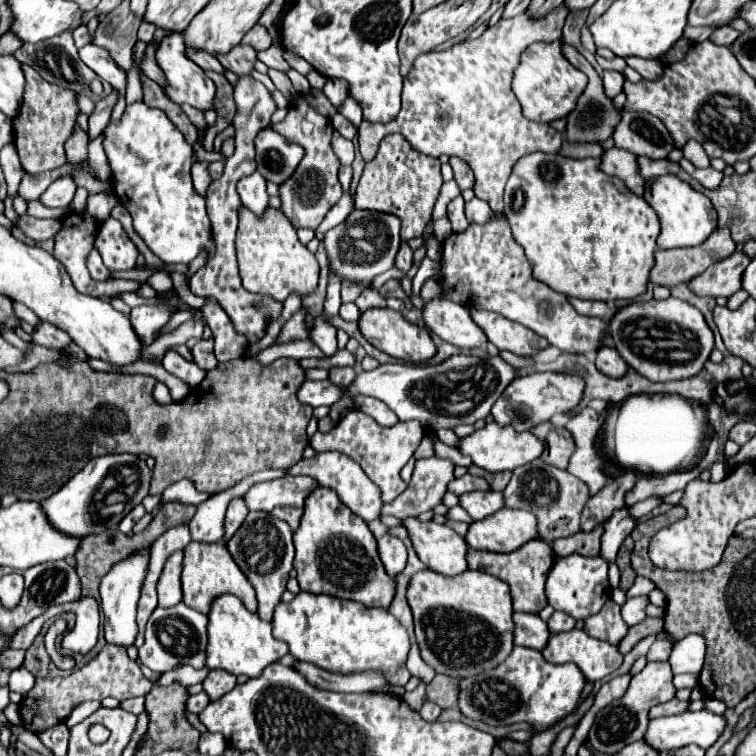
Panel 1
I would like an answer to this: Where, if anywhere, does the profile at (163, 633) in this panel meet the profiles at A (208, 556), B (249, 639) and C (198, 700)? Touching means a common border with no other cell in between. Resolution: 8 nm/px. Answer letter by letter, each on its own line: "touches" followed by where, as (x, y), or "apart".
A: touches (194, 608)
B: touches (207, 640)
C: apart

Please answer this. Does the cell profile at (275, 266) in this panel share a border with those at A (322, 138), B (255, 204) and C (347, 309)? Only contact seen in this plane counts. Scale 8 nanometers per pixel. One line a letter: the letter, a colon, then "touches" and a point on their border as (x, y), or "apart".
A: touches (288, 219)
B: touches (254, 213)
C: apart

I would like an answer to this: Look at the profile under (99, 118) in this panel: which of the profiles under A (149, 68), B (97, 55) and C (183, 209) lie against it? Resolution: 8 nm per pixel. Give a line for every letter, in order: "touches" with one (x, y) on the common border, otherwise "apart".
A: apart
B: touches (114, 105)
C: touches (105, 126)

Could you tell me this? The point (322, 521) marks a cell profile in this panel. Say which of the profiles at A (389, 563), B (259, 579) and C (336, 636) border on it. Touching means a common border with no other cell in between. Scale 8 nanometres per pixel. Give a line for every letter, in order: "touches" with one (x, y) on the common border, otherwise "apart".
A: touches (380, 561)
B: touches (293, 549)
C: touches (344, 598)

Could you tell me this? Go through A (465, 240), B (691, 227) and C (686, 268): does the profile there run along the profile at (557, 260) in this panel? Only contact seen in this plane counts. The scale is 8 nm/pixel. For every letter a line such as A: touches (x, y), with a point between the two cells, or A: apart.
A: touches (529, 262)
B: touches (658, 218)
C: touches (654, 259)

